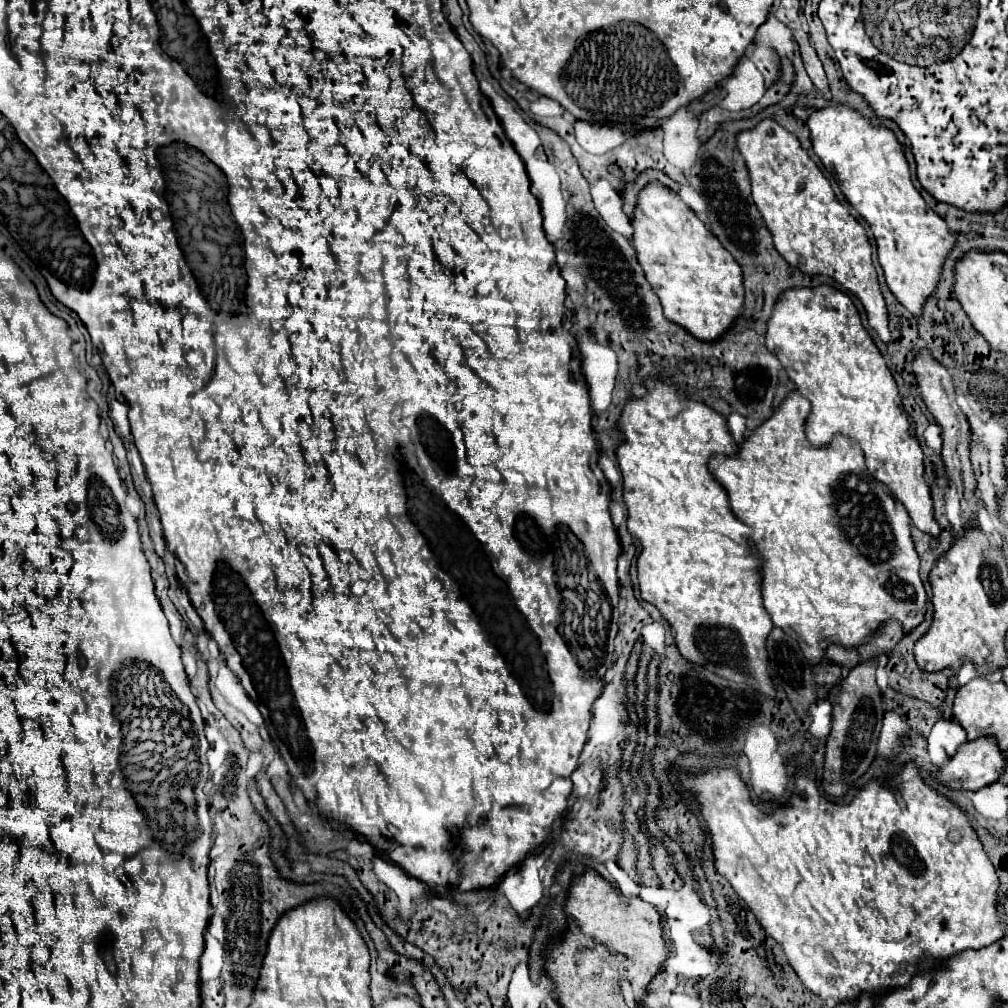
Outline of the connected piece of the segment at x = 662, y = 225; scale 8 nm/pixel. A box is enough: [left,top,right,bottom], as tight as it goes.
[632,185,744,343]

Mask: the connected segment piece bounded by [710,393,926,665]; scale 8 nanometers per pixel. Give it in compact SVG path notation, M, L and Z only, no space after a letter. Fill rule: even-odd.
M788 393L788 397L778 407L778 411L768 421L764 421L756 431L752 431L750 437L740 445L738 455L712 457L710 471L726 489L734 515L738 519L742 519L754 531L754 541L756 541L756 547L758 547L762 561L764 561L764 565L762 565L762 595L764 595L766 611L772 617L772 623L798 641L798 647L802 649L802 653L810 665L818 665L822 661L828 645L834 643L838 647L844 647L844 649L856 649L858 645L866 645L870 641L870 637L878 631L878 627L884 625L888 619L898 621L902 625L904 633L910 633L912 629L916 629L924 621L924 615L926 615L926 591L924 591L924 585L922 585L920 575L918 575L920 559L918 559L918 553L914 549L912 531L910 531L912 521L910 521L908 513L902 509L902 505L898 501L894 501L892 495L886 493L886 489L880 481L874 481L874 477L870 477L870 473L866 473L862 451L850 439L836 437L832 441L832 445L828 445L826 449L814 449L804 433L804 423L808 419L808 415L810 415L810 401L806 397L802 397L800 393Z

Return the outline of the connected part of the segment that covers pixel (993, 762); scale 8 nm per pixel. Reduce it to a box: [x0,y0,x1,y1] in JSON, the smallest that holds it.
[932,737,1004,791]

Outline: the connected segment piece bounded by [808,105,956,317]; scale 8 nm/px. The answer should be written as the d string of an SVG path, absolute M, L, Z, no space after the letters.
M832 105L812 113L808 127L814 153L836 175L846 201L870 225L890 291L914 317L920 317L926 299L938 287L942 265L954 249L956 237L936 211L928 213L926 201L910 181L902 145L890 129L874 127L866 117L846 105Z

